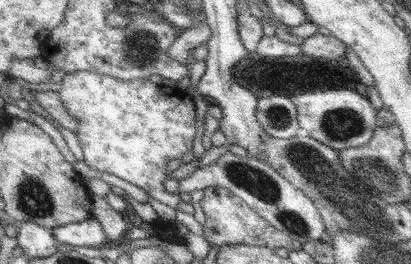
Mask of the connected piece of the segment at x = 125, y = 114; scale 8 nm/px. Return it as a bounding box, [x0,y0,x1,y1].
[56,70,204,236]

